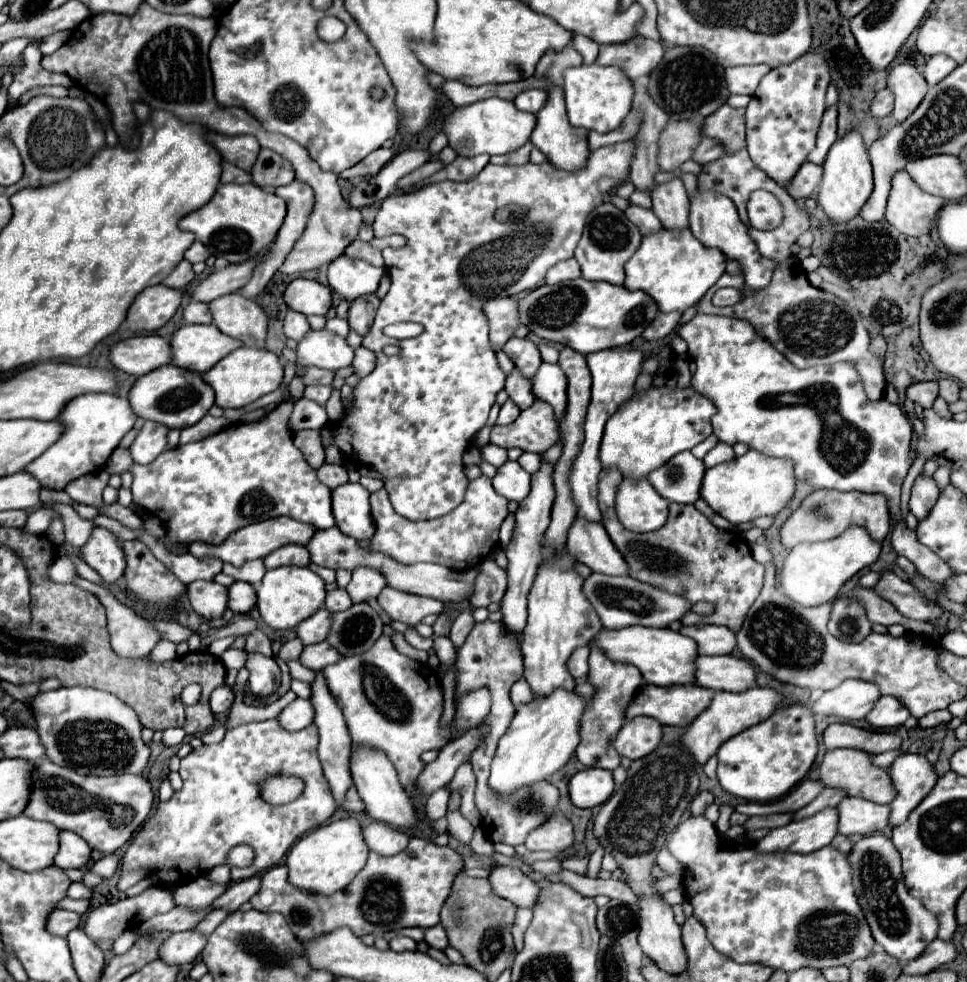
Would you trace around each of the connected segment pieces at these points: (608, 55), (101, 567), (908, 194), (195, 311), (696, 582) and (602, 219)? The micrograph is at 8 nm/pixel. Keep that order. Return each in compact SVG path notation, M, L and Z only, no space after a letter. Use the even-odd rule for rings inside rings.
M637 36L629 44L607 44L599 46L597 64L617 66L631 80L647 76L663 60L663 46L655 40Z
M95 528L89 542L81 548L81 554L83 560L109 584L117 582L125 572L125 552L117 536L105 528Z
M897 172L887 202L885 218L907 236L923 236L935 224L943 198L923 192L907 172Z
M191 302L189 306L185 306L183 310L183 320L187 324L211 324L211 312L209 306L203 302Z
M617 470L601 472L599 510L603 516L601 524L629 566L629 576L665 592L679 594L685 600L691 600L691 604L699 600L715 604L715 614L699 616L695 612L687 612L681 624L719 624L739 632L751 604L761 592L765 572L765 568L751 556L747 540L739 532L735 534L735 530L715 528L693 504L671 504L667 524L655 532L629 532L615 514L615 496L621 480L623 476Z
M611 202L599 204L589 216L583 230L583 236L575 250L575 260L581 266L583 278L587 280L605 280L611 284L623 284L625 282L625 262L633 256L633 252L641 244L641 234L635 224L627 220L623 210L613 206Z

